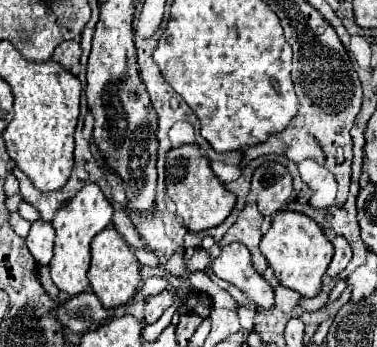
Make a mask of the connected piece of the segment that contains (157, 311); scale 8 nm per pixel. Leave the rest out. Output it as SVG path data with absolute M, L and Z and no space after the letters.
M162 291L158 295L152 295L146 299L146 313L144 313L144 323L156 323L162 313L174 303L174 297L170 291Z

